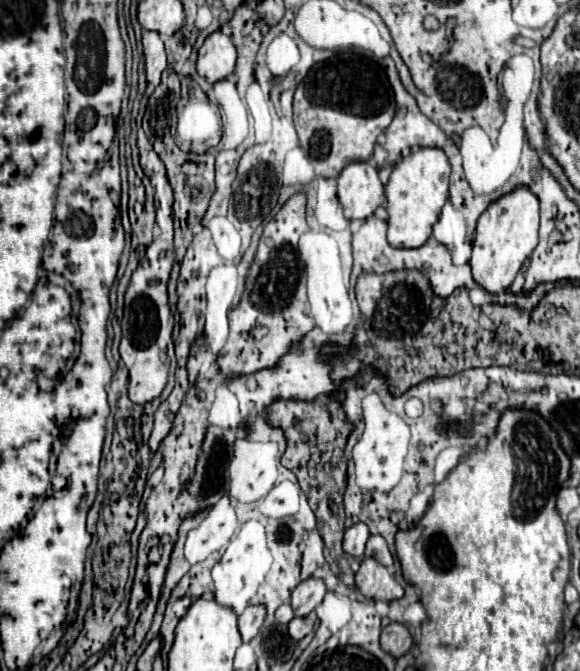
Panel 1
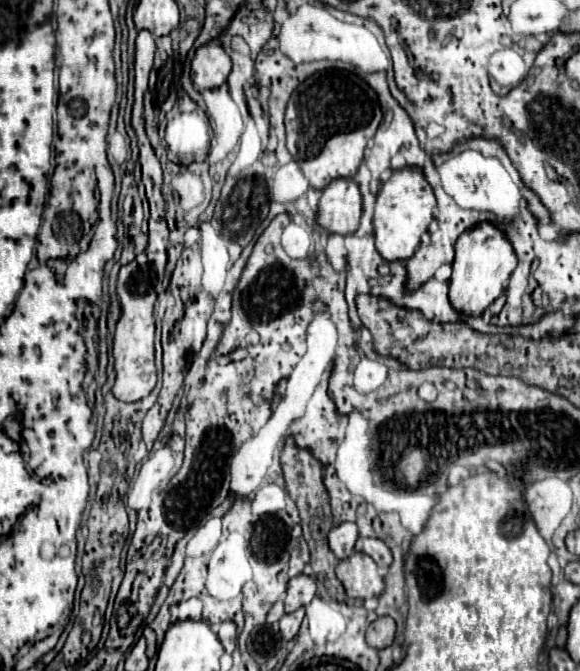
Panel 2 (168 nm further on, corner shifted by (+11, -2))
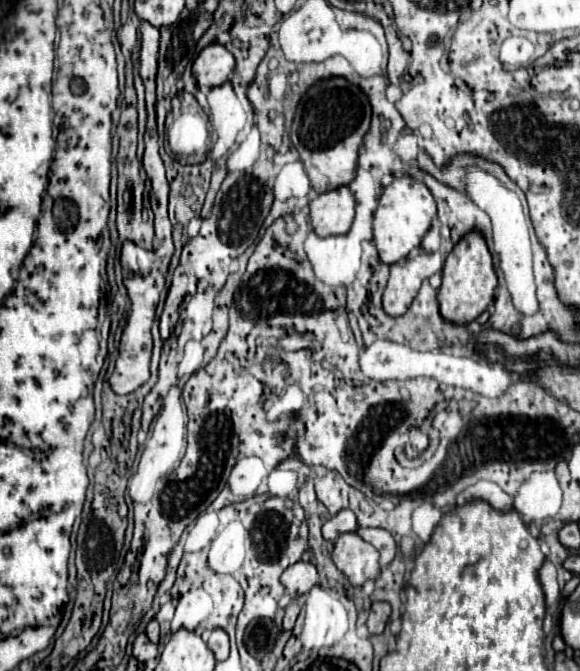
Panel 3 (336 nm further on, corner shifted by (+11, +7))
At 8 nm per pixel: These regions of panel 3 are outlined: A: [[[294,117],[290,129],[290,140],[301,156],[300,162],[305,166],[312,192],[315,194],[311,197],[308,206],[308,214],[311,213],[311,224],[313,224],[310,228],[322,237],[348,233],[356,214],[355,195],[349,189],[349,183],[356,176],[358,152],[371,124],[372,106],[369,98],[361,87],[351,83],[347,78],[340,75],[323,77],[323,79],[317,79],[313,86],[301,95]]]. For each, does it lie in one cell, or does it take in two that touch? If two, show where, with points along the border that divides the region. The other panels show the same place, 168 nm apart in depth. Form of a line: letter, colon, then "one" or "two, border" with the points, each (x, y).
A: two, border (348, 185), (334, 186), (331, 189), (315, 194)

